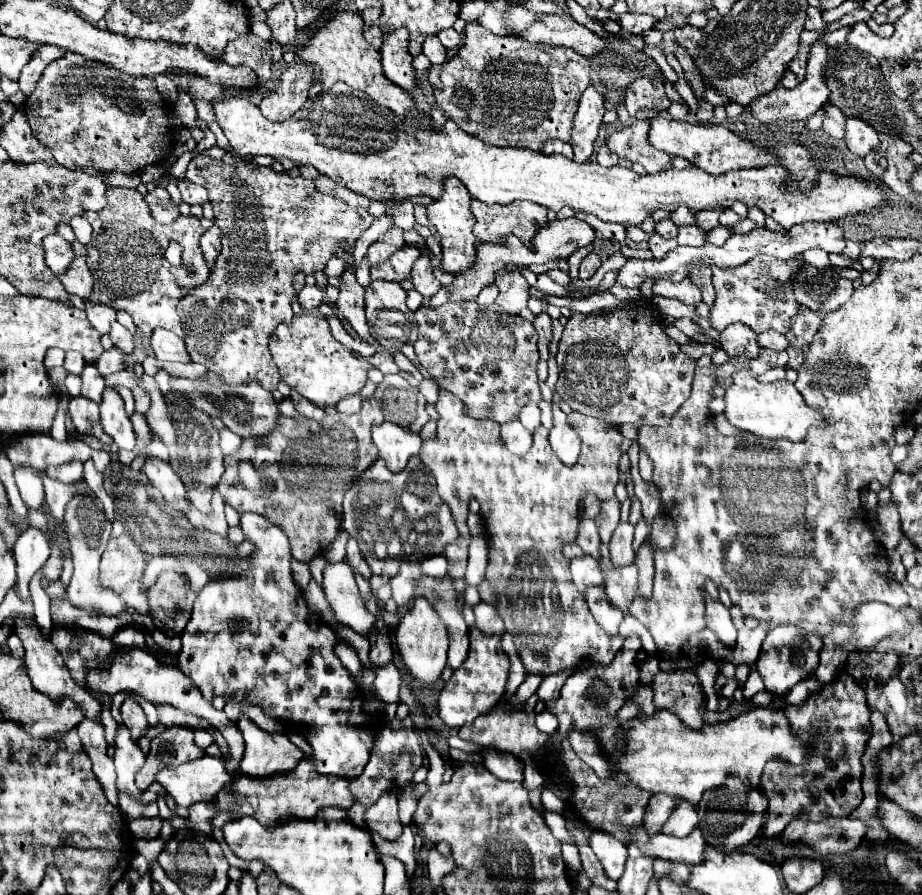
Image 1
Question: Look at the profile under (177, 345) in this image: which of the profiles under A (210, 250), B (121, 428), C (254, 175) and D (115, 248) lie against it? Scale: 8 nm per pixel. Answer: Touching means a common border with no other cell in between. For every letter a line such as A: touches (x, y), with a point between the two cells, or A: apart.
A: apart
B: apart
C: touches (187, 350)
D: touches (168, 330)

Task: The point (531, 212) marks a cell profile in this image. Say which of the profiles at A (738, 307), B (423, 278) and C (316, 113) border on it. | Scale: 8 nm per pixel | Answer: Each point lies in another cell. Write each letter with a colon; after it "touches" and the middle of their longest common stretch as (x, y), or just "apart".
A: apart
B: apart
C: touches (511, 202)

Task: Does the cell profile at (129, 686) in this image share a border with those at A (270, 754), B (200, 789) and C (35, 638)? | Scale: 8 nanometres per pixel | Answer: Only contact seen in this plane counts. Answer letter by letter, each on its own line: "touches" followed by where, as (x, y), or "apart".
A: touches (243, 747)
B: touches (227, 771)
C: touches (93, 693)

